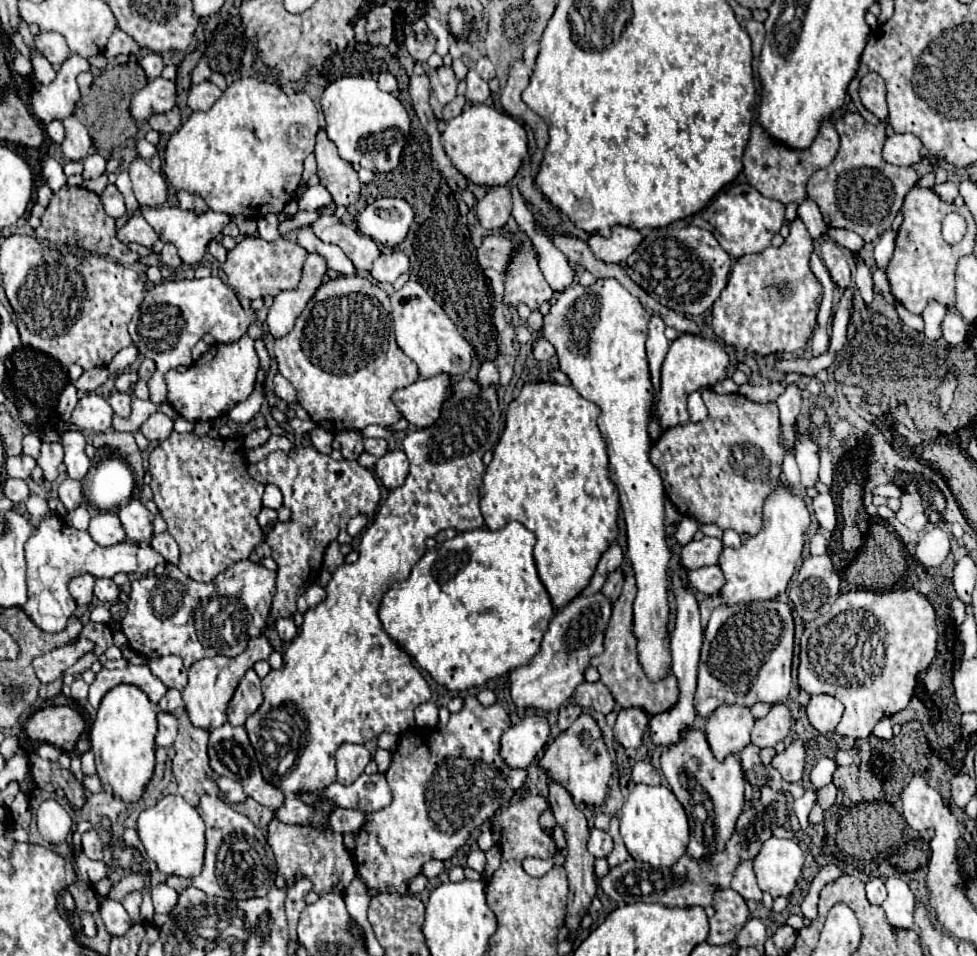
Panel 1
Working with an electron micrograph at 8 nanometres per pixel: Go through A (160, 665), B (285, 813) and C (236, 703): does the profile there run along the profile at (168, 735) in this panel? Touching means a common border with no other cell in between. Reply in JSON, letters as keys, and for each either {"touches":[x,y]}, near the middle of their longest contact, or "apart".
{"A":"apart","B":"apart","C":"apart"}

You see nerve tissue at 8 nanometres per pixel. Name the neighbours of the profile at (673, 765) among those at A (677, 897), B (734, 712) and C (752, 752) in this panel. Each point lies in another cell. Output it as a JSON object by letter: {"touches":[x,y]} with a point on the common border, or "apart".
{"A":{"touches":[724,845]},"B":{"touches":[712,751]},"C":{"touches":[740,763]}}

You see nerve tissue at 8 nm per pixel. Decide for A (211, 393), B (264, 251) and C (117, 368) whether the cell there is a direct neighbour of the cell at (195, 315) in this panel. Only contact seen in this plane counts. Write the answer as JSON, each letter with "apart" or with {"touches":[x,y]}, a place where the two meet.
{"A":{"touches":[166,384]},"B":{"touches":[234,290]},"C":{"touches":[136,348]}}

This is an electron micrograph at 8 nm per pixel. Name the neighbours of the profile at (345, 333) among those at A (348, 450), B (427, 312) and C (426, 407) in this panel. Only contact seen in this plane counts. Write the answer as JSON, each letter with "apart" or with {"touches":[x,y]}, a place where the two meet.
{"A":{"touches":[347,430]},"B":{"touches":[396,341]},"C":{"touches":[399,388]}}

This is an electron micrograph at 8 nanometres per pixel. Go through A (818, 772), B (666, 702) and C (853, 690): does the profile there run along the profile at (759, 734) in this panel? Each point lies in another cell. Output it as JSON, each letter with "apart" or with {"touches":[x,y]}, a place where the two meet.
{"A":"apart","B":"apart","C":"apart"}

